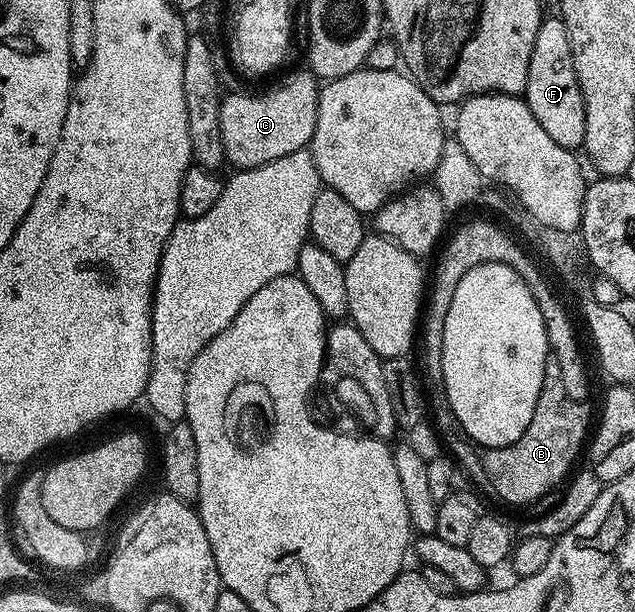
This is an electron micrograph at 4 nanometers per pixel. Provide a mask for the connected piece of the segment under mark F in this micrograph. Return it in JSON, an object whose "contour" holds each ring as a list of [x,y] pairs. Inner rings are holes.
{"contour":[[[561,18],[544,19],[533,42],[533,54],[529,54],[529,78],[522,95],[527,101],[533,118],[541,122],[545,134],[557,142],[557,146],[579,150],[585,138],[585,102],[581,86],[577,82],[577,70],[573,66],[573,50],[569,42],[569,30]]]}

